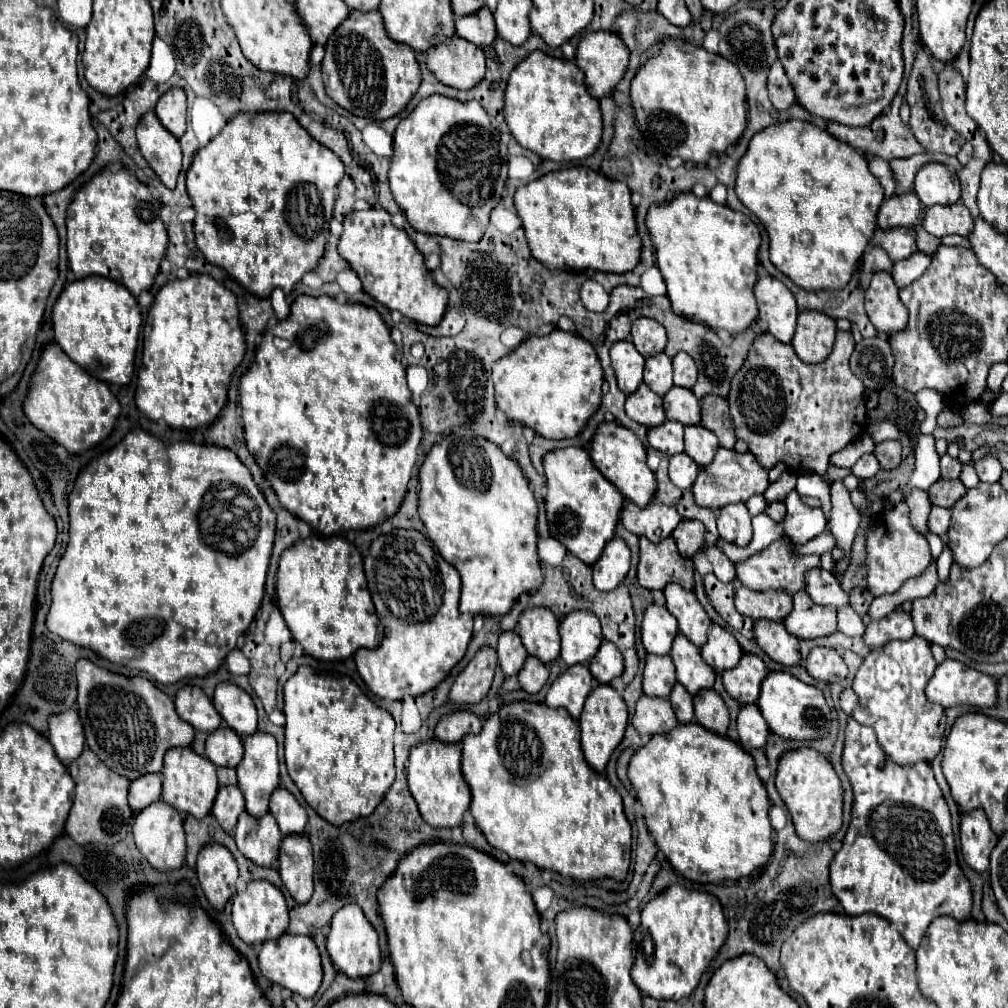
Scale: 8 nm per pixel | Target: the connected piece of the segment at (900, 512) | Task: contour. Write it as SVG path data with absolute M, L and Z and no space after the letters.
M889 501L883 503L883 511L865 531L865 553L867 585L875 597L895 593L907 579L921 575L931 561L931 551L925 537L911 525L909 507L905 503L893 505Z

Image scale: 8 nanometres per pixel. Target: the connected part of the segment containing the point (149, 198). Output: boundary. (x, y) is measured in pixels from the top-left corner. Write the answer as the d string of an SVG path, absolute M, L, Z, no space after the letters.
M103 169L73 197L67 211L67 255L77 279L101 275L123 283L135 297L153 285L167 249L167 229L159 217L161 203L129 169Z

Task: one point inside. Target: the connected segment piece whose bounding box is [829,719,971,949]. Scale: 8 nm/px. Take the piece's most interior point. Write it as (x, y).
(898, 859)

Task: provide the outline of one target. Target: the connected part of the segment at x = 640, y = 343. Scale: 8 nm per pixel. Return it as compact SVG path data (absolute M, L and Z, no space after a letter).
M641 317L631 327L631 341L643 357L651 357L655 353L661 353L667 343L665 327L649 317Z

